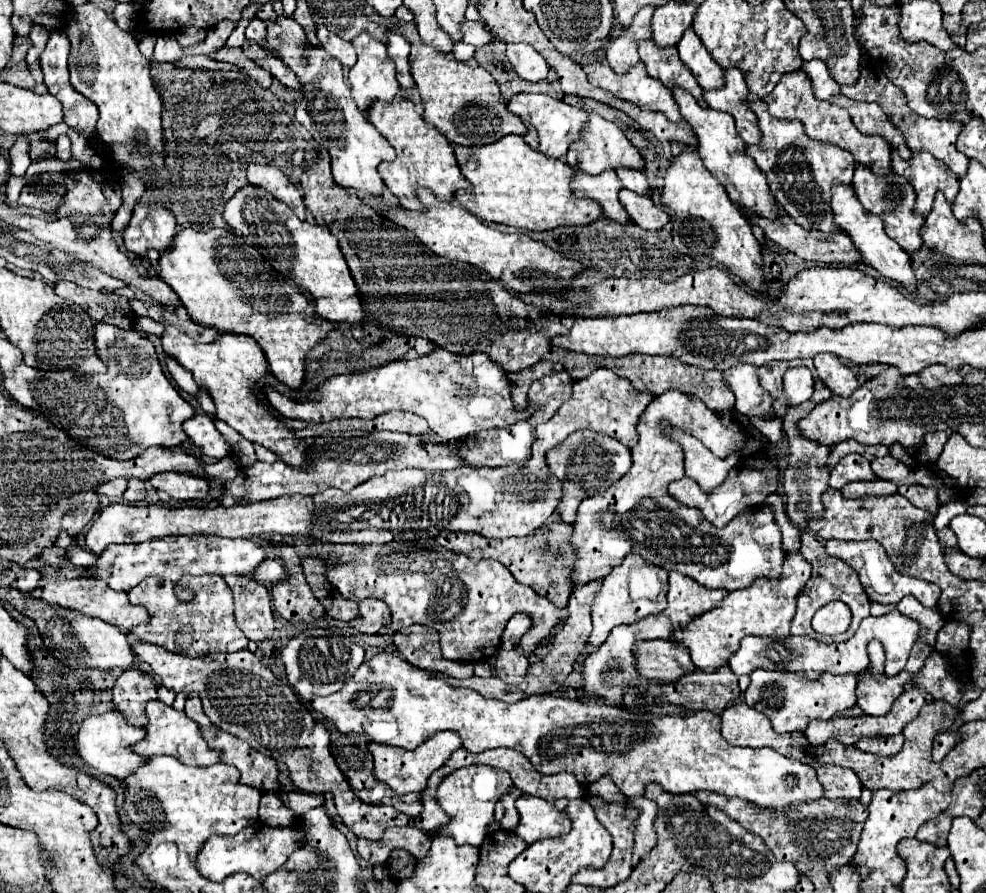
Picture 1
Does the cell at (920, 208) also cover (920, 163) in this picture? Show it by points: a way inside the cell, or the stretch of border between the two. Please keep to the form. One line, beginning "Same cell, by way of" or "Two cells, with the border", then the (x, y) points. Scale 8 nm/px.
Same cell, by way of (924, 198), (930, 188), (921, 173)

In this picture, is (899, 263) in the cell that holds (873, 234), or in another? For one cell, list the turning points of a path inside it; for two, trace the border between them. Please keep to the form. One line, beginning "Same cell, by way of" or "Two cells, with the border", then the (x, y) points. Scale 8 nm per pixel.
Same cell, by way of (900, 262)

